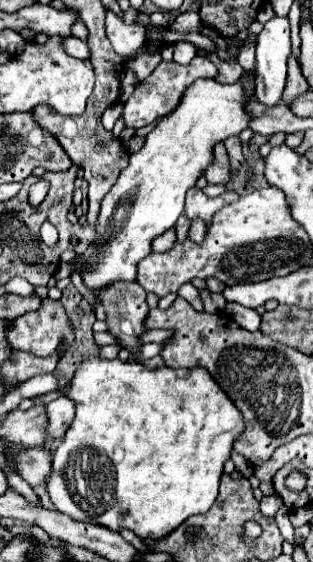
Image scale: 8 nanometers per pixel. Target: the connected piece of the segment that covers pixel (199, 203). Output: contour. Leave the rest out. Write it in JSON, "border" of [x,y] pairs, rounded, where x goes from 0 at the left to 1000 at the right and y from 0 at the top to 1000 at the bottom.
{"border":[[[610,335],[597,342],[597,359],[591,359],[591,384],[604,388],[604,395],[617,395],[623,388],[642,388],[655,395],[655,402],[674,402],[674,391],[687,384],[687,377],[700,377],[700,370],[719,370],[725,363],[751,359],[764,352],[764,345],[751,338],[725,338],[719,345],[706,345],[700,352],[661,352],[642,338]]]}

